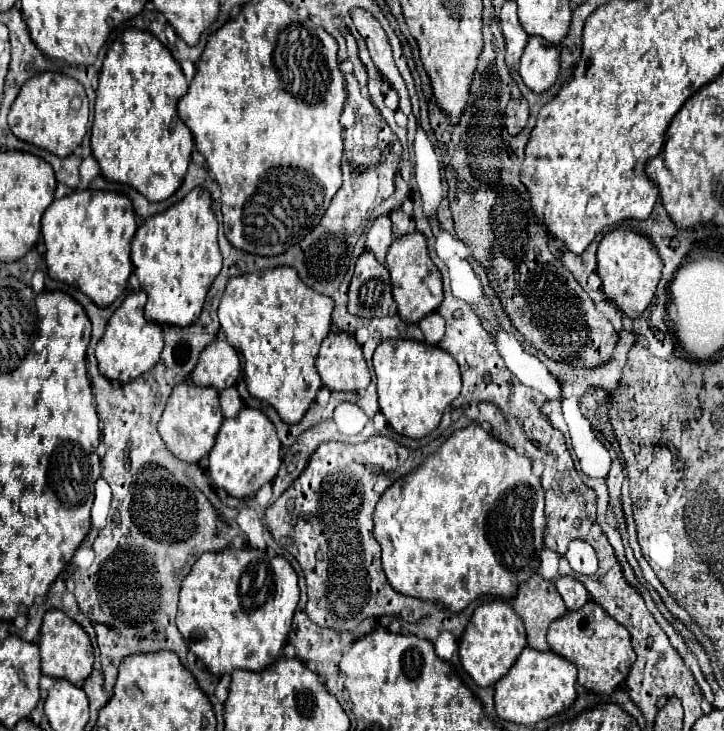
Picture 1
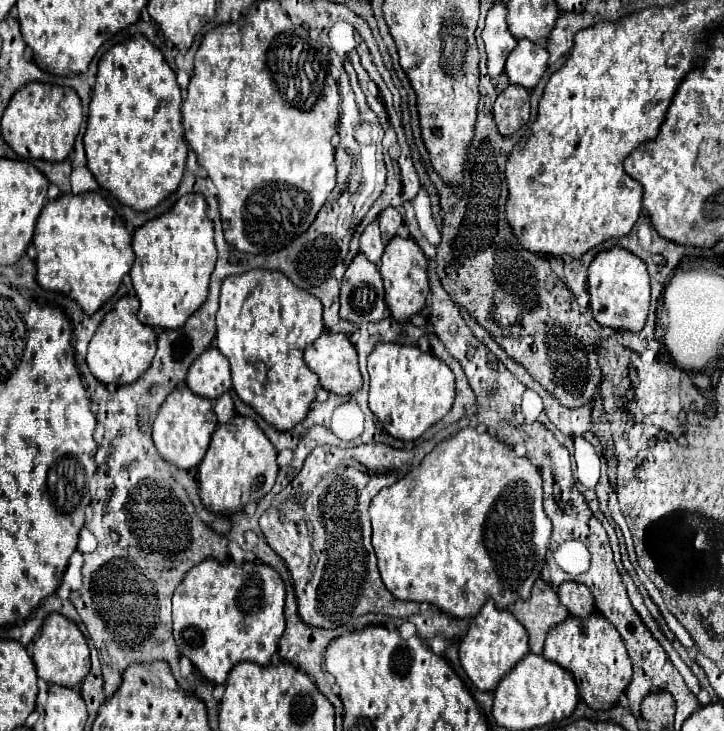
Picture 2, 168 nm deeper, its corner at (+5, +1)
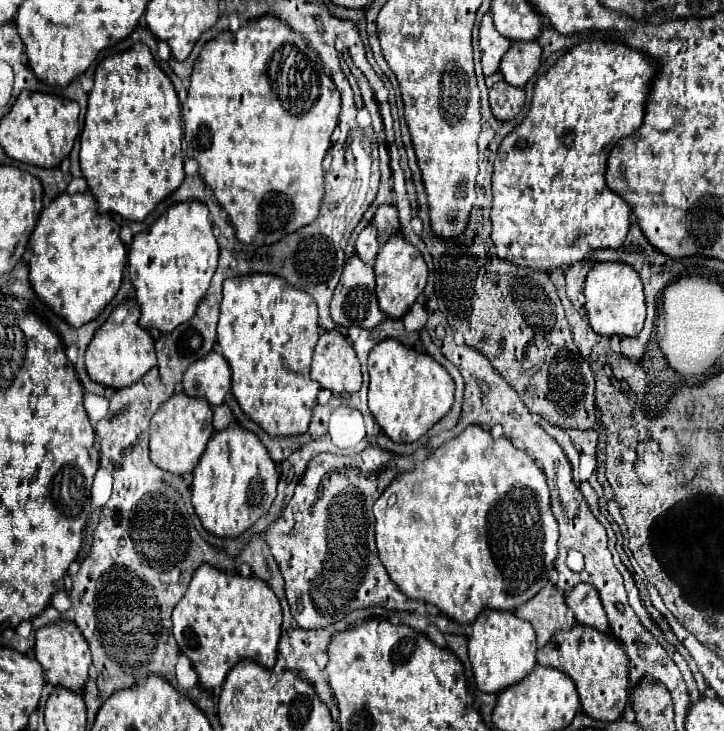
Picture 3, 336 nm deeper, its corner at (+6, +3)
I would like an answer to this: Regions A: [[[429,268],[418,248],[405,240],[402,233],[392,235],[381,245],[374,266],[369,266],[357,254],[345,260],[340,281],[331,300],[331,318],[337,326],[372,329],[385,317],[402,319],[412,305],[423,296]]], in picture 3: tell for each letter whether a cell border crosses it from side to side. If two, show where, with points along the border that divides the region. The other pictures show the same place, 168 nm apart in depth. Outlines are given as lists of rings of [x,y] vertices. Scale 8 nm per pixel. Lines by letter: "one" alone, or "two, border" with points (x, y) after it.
A: two, border (373, 266), (375, 295), (378, 306), (385, 316)

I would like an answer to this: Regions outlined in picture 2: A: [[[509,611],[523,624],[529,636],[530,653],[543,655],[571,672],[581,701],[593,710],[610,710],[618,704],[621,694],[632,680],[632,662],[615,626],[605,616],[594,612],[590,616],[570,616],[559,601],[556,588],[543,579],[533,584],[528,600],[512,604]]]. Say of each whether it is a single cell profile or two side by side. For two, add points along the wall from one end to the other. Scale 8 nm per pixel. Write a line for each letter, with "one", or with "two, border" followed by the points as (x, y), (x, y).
A: two, border (569, 614), (546, 633), (542, 654)

